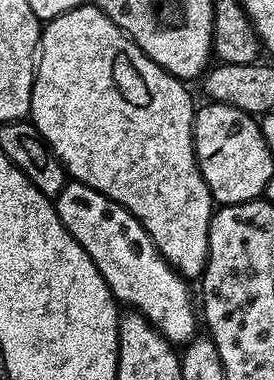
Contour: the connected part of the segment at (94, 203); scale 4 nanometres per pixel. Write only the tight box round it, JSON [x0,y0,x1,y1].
[53,181,200,345]

